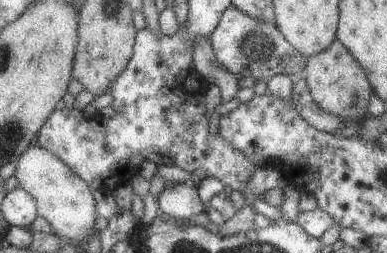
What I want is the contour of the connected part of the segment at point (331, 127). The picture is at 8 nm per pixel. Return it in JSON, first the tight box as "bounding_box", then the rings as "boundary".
{"bounding_box":[290,79,345,132],"boundary":[[[299,79],[293,84],[290,97],[300,117],[303,117],[312,127],[323,132],[334,132],[335,129],[345,125],[340,118],[322,111],[322,108],[314,103],[304,80]]]}

